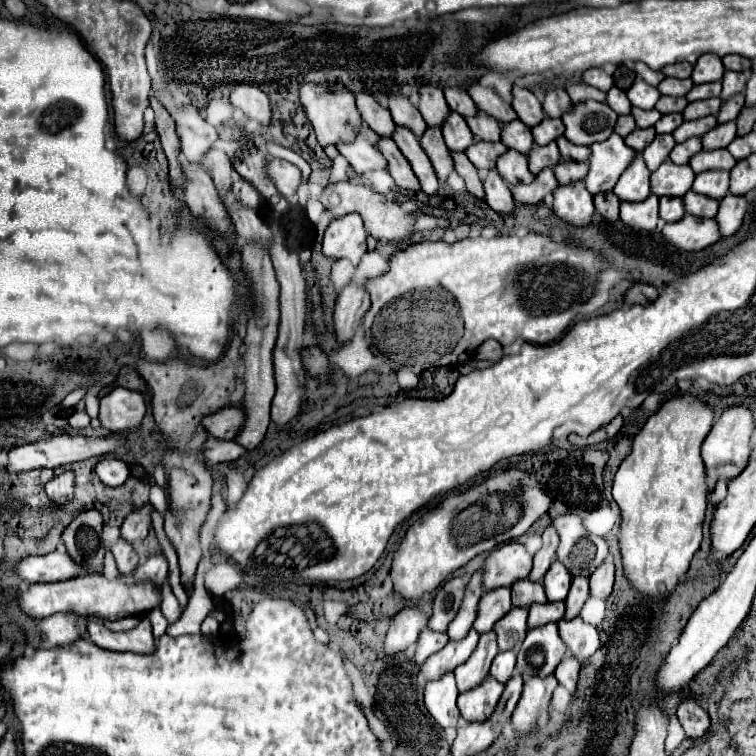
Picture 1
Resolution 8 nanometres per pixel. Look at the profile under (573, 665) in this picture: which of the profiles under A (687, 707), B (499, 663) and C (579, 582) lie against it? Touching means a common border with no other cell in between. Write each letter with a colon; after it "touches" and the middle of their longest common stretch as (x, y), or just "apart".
A: apart
B: apart
C: apart

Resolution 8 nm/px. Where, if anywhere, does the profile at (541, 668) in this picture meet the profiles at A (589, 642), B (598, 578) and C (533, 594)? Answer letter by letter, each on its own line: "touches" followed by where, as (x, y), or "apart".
A: touches (561, 637)
B: apart
C: apart

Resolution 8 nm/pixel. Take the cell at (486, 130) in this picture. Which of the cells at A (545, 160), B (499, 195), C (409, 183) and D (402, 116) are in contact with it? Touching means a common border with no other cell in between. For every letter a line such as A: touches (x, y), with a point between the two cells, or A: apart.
A: apart
B: apart
C: apart
D: apart

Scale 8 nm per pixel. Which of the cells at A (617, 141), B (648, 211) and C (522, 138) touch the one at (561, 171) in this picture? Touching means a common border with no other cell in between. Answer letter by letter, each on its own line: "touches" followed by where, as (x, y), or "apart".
A: touches (587, 170)
B: apart
C: apart

